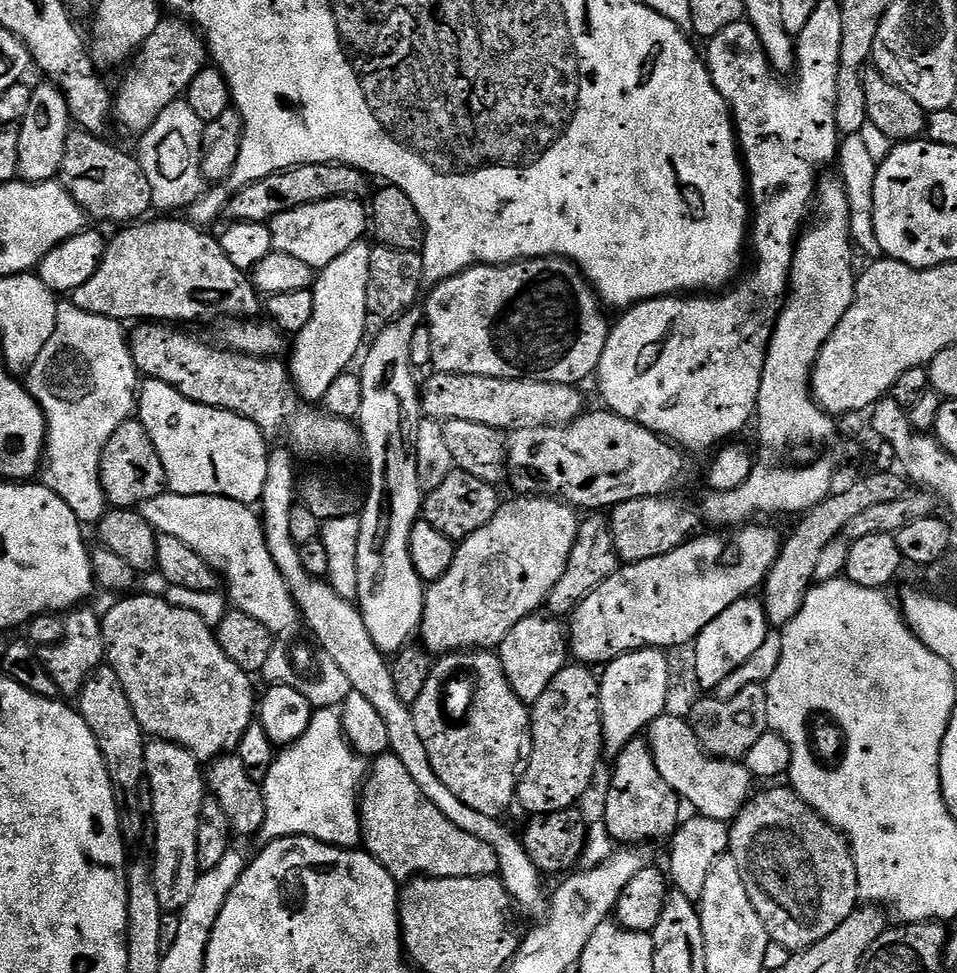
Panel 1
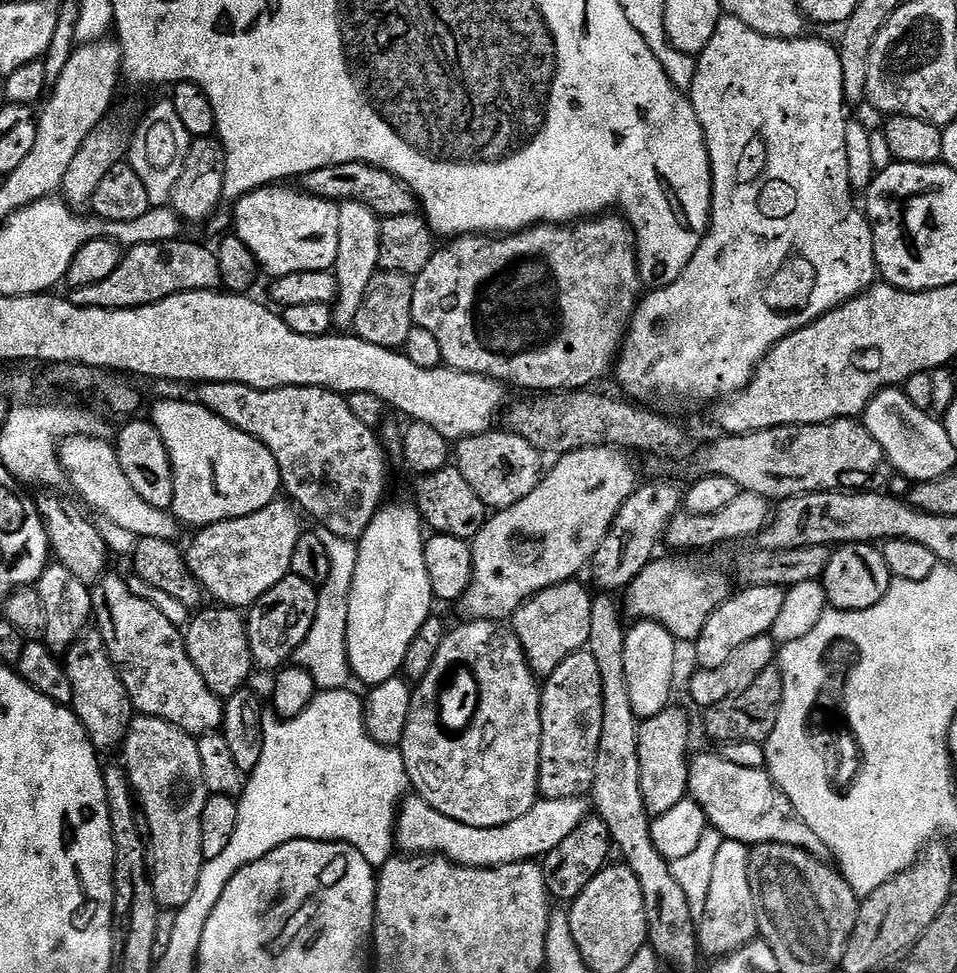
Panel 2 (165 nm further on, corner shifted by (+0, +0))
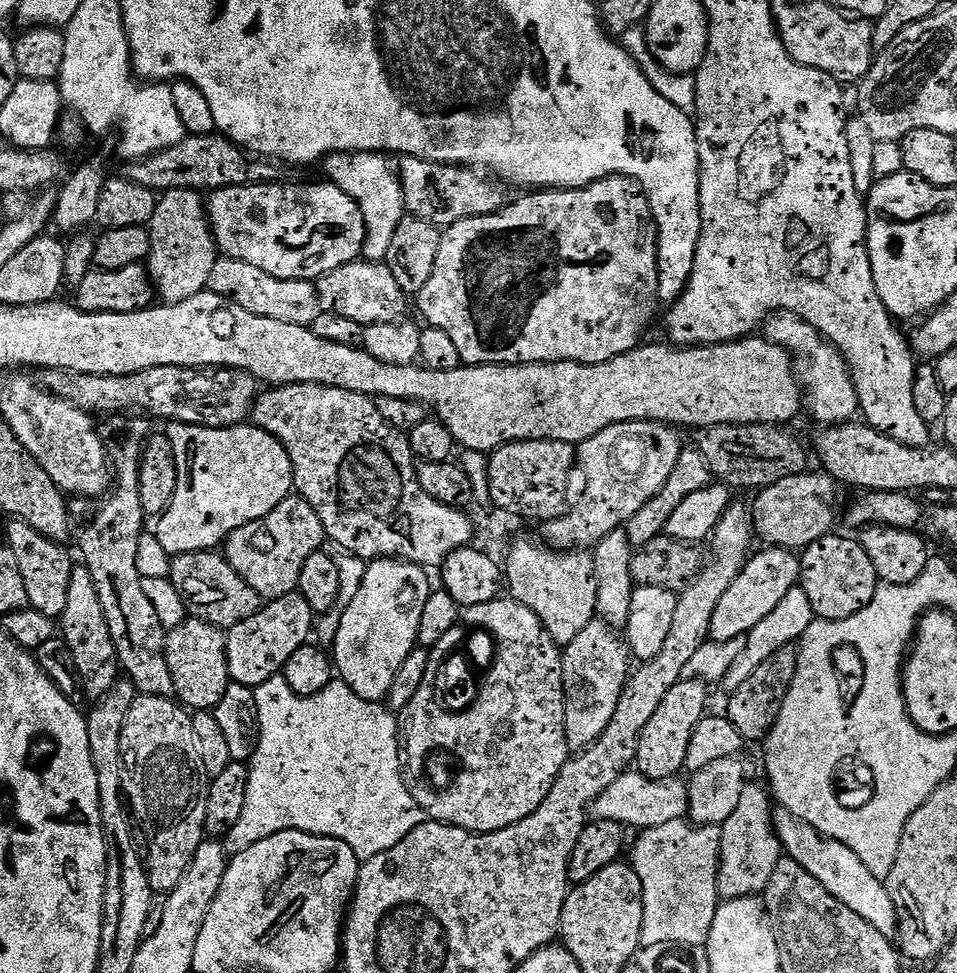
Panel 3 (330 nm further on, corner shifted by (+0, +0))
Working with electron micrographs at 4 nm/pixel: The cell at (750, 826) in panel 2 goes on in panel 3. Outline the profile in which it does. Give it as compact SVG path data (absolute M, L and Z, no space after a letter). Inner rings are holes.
M782 807L775 809L774 827L776 836L780 839L780 847L786 853L787 859L796 860L798 866L806 870L806 874L818 878L818 882L826 886L830 895L838 898L842 906L850 906L850 910L854 910L858 918L870 922L870 926L874 926L878 934L889 938L897 935L898 914L894 910L894 902L888 893L887 883L871 872L854 850L850 850L842 842L821 836L818 830L814 830L814 826L802 822Z

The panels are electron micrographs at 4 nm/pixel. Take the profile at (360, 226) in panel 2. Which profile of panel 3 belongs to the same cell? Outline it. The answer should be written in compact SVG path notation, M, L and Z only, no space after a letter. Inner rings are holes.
M333 152L322 161L324 172L328 175L325 176L327 183L338 186L338 190L351 198L362 212L366 232L363 259L369 262L387 261L398 222L402 222L406 215L402 176L397 165L395 168L388 160L391 159L379 152Z

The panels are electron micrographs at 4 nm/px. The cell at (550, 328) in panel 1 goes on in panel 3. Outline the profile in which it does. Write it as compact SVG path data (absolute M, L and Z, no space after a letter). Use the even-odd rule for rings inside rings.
M607 176L605 180L595 180L584 188L563 190L536 190L524 194L521 200L514 199L501 212L484 217L470 217L454 222L440 233L438 259L434 262L434 274L430 282L422 286L414 304L424 315L423 323L430 328L443 330L458 350L465 365L474 364L557 364L558 362L578 362L579 364L605 364L630 350L641 347L644 335L656 316L656 308L661 307L658 294L658 238L660 231L652 219L650 202L637 180L628 176Z

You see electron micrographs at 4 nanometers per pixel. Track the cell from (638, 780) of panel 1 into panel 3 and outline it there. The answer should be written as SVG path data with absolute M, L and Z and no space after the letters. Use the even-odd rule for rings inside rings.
M680 680L674 690L662 698L662 706L658 706L658 711L654 713L654 718L650 718L646 730L642 730L638 742L635 767L643 776L651 780L675 780L685 771L690 738L694 738L698 722L709 711L708 692L709 685L703 684L701 680Z

